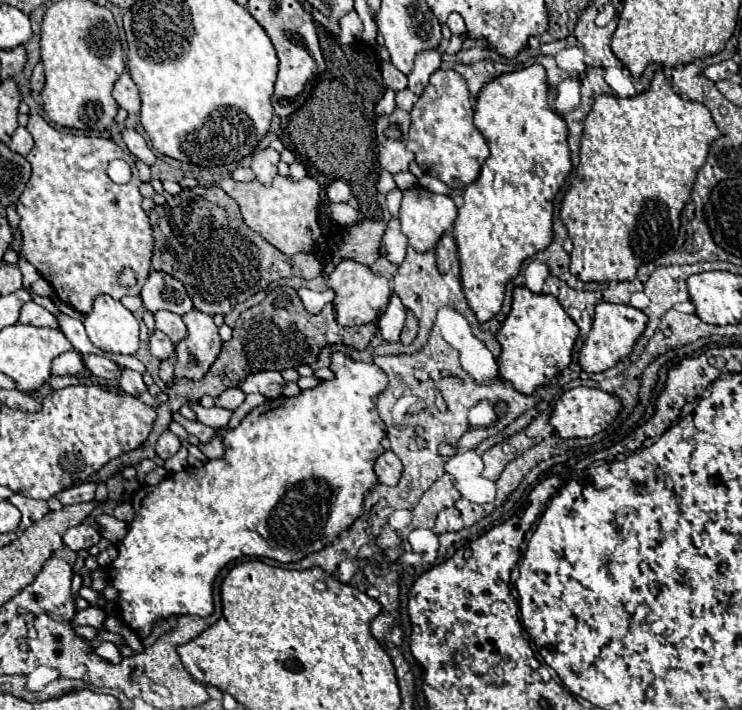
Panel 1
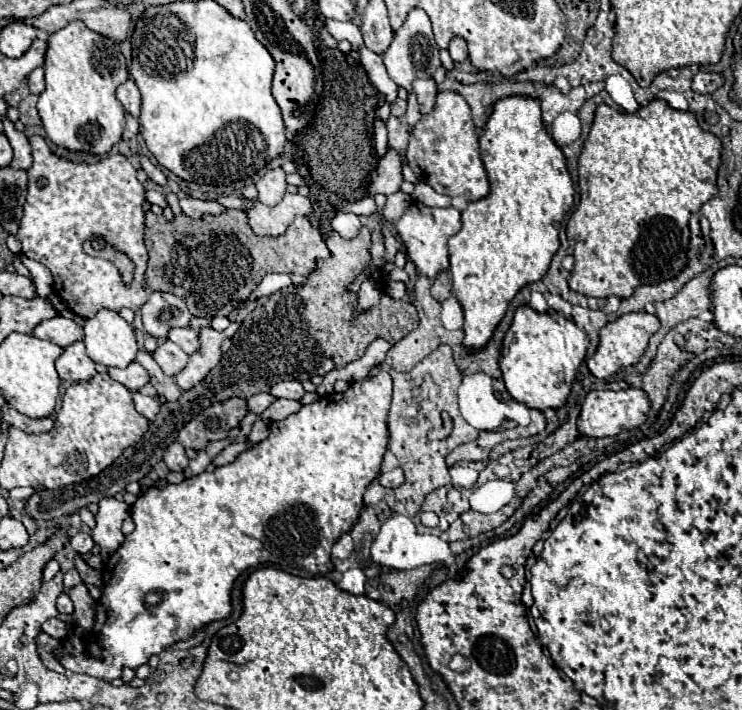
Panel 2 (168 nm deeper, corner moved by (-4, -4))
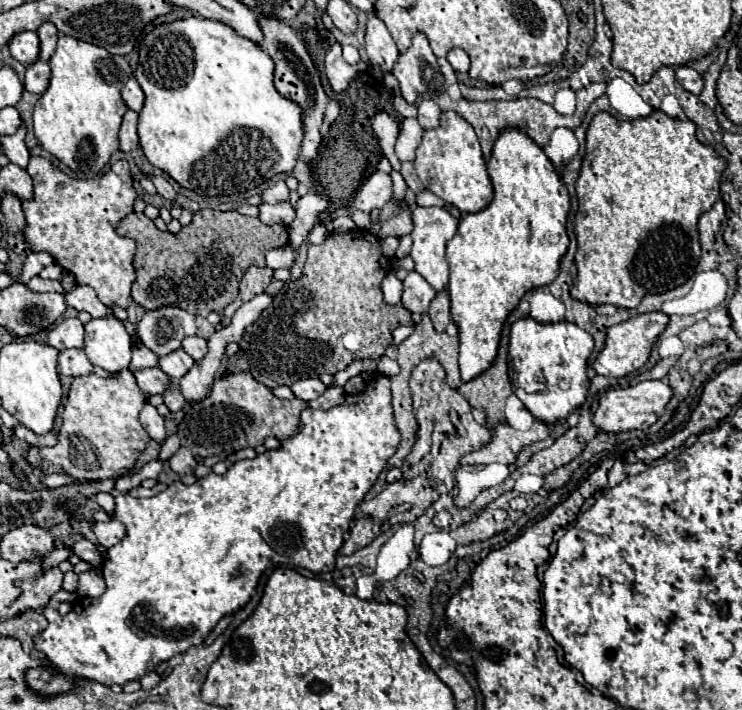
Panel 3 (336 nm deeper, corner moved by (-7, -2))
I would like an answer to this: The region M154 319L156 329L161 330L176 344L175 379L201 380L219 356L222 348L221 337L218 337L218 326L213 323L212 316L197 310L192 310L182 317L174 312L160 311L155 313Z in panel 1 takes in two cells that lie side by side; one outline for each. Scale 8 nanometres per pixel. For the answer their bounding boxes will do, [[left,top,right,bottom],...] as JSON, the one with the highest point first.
[[175,310,222,380],[154,311,188,344]]

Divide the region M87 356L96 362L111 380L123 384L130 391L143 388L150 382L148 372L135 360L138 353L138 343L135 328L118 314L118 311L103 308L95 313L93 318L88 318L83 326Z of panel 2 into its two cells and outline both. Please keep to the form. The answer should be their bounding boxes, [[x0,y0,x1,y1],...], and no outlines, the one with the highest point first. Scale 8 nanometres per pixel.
[[83,308,138,368],[102,361,150,391]]

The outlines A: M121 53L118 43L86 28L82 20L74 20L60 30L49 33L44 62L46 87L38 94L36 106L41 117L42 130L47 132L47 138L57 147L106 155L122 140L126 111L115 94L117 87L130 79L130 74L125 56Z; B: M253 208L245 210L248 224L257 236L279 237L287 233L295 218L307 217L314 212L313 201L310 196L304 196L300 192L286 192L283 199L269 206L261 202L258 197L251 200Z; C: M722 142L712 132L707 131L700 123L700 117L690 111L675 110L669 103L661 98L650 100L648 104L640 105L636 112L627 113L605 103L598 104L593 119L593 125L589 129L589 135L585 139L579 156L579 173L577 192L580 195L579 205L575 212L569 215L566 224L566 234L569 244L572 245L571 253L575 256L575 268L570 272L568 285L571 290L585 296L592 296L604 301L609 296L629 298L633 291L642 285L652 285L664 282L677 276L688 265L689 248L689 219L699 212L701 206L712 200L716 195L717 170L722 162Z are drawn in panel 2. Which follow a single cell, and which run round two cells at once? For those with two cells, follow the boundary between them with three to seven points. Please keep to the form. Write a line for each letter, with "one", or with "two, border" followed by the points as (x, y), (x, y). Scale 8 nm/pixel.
A: one
B: one
C: one

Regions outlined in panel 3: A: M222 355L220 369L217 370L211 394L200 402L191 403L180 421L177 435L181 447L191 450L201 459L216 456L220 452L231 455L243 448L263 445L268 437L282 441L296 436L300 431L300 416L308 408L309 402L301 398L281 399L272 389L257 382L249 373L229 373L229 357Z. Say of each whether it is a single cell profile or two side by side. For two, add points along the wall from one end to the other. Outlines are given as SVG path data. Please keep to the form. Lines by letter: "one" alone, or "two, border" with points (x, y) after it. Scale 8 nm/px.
A: one

